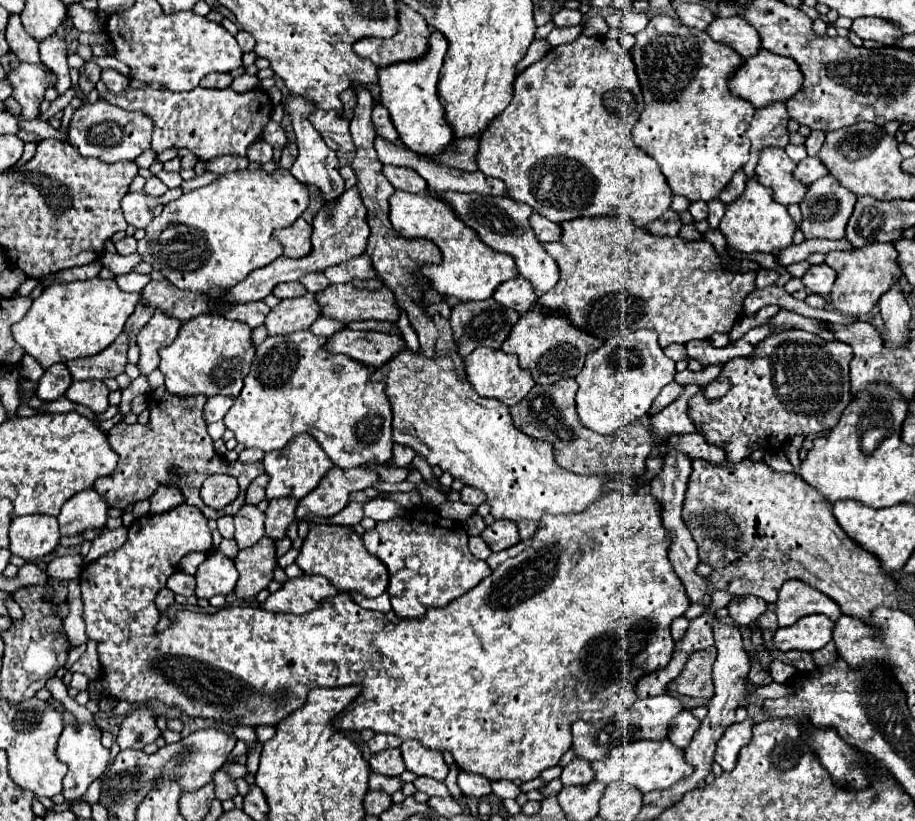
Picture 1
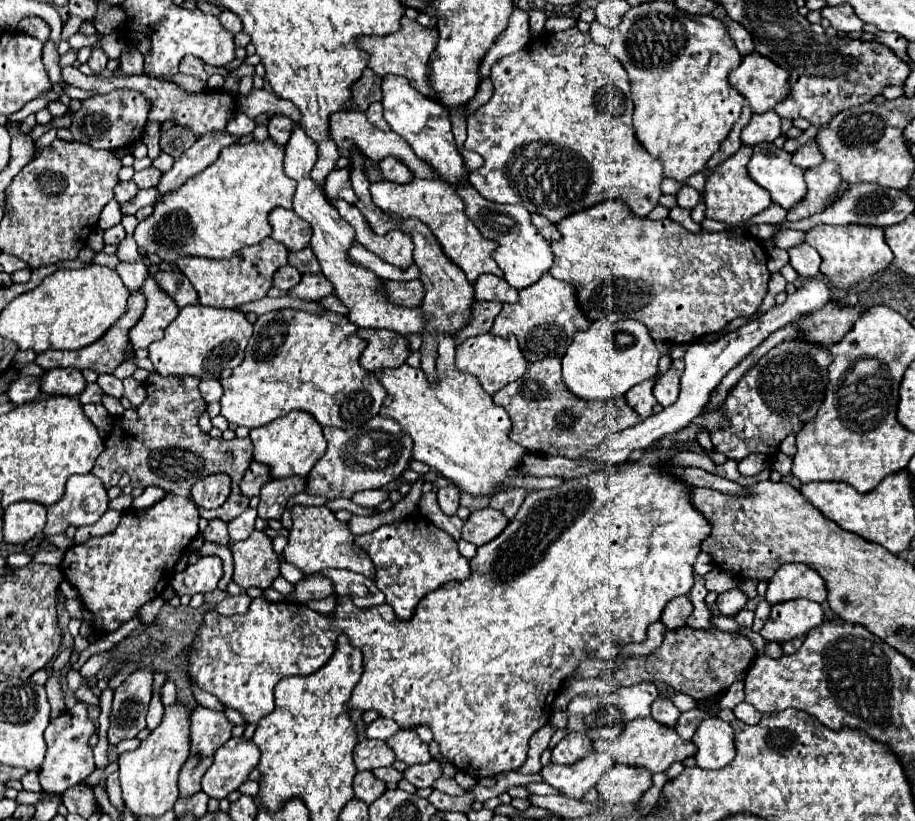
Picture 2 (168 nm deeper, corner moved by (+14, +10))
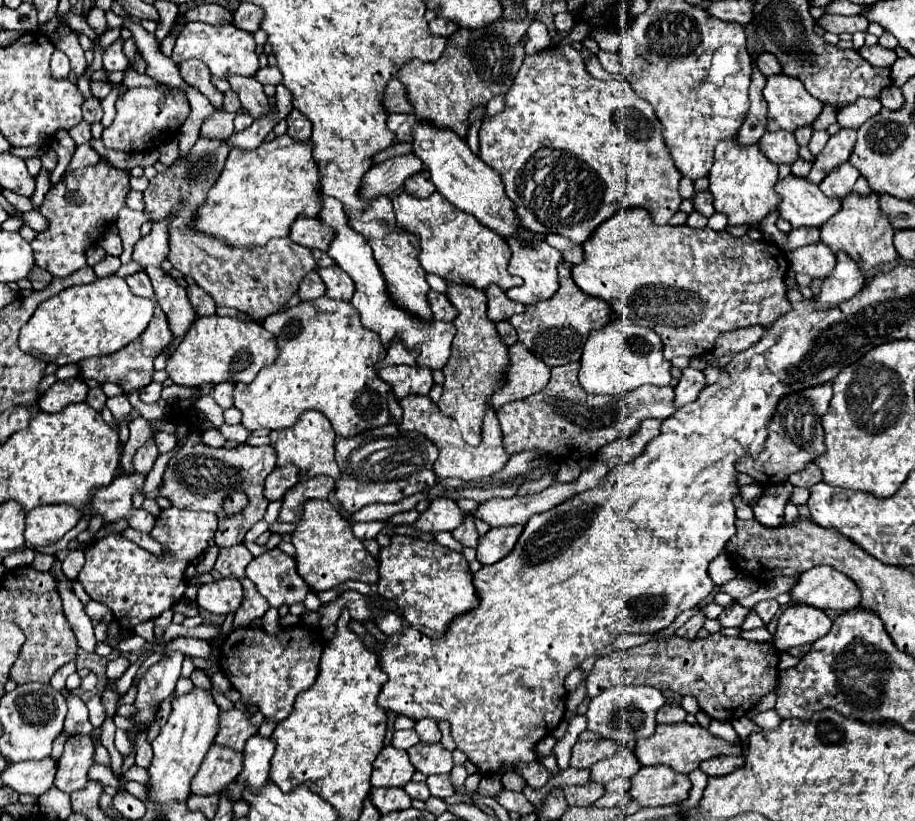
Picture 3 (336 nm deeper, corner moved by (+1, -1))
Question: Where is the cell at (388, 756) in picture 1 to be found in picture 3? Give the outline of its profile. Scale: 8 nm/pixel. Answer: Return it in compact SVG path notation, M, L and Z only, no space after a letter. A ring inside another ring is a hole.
M385 746L377 758L373 760L373 774L371 774L371 784L375 788L383 786L405 786L415 768L409 762L409 756L405 750L397 750L393 746Z

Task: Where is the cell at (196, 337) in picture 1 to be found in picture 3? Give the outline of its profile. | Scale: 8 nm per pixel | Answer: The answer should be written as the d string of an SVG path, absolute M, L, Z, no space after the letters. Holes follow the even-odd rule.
M207 316L207 318L197 318L187 336L183 338L183 342L177 346L177 350L167 358L167 374L169 378L179 384L179 386L201 386L201 384L221 384L221 382L243 382L243 384L251 384L251 380L255 378L255 374L263 368L269 366L273 360L277 358L277 346L275 346L275 338L271 336L271 332L267 332L259 322L241 322L237 318L223 318L223 316ZM241 352L245 352L245 368L241 366L233 366L235 356L243 356Z

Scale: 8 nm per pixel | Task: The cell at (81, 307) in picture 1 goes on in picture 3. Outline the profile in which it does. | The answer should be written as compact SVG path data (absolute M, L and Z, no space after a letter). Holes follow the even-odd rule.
M119 276L97 278L91 284L71 286L39 304L29 322L21 328L19 348L57 366L73 364L93 356L107 356L133 342L153 318L153 304L135 296Z

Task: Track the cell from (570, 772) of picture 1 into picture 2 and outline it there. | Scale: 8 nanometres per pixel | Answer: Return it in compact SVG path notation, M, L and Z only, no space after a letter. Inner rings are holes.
M568 733L554 749L552 749L552 763L560 765L570 765L576 763L578 759L590 755L592 741L584 733Z

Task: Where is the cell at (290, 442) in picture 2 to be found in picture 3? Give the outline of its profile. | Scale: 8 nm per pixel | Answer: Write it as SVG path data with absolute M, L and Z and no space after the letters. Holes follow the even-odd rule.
M309 410L301 414L301 418L295 422L295 426L283 428L283 430L273 430L269 434L271 446L277 450L277 466L287 466L293 464L299 468L299 482L311 480L315 476L331 476L339 478L339 468L335 464L335 432L329 424L329 420L317 412Z

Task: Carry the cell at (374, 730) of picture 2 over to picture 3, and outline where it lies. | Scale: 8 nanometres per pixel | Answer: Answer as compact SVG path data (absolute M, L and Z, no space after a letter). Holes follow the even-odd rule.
M397 730L393 734L393 740L391 740L391 746L399 748L399 750L407 750L411 746L415 746L419 742L419 736L415 730Z

